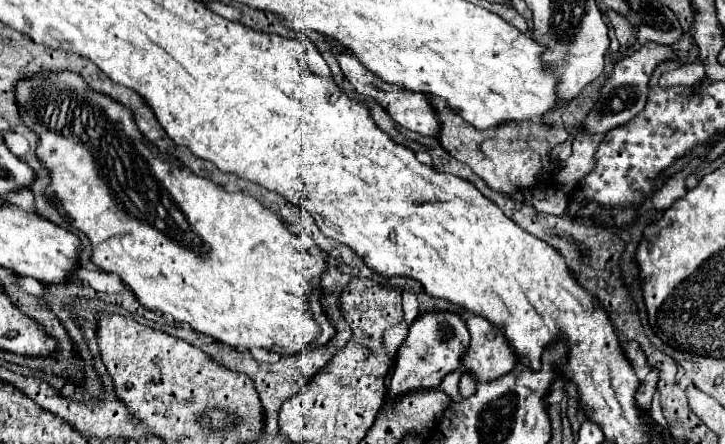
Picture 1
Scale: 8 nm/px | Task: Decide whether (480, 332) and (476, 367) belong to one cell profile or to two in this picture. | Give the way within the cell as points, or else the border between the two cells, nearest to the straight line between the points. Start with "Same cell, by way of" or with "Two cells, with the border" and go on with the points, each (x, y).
Same cell, by way of (474, 363)

